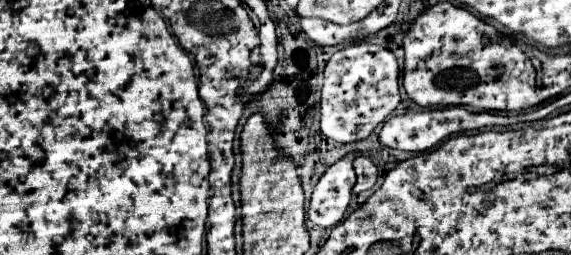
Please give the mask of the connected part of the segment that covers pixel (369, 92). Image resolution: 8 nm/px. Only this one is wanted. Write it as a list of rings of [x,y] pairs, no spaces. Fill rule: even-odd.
[[[367,42],[344,47],[337,54],[327,61],[324,69],[319,105],[320,130],[333,141],[351,143],[369,137],[373,129],[383,123],[401,103],[399,65],[390,49]]]

